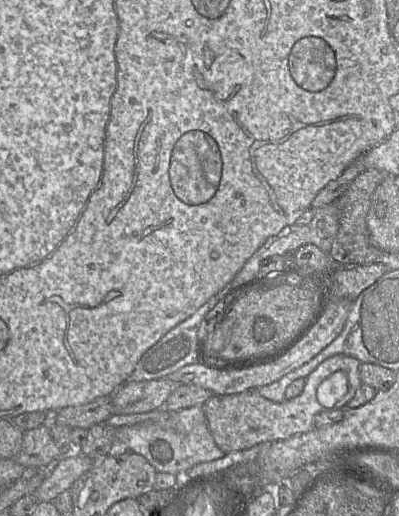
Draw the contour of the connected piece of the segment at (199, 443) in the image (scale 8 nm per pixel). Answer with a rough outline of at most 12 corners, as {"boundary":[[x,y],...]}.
{"boundary":[[203,405],[176,412],[175,429],[117,427],[116,448],[182,476],[225,456]]}

